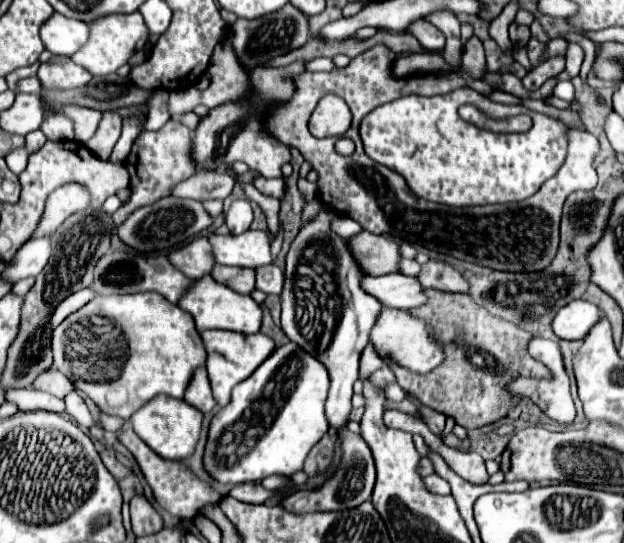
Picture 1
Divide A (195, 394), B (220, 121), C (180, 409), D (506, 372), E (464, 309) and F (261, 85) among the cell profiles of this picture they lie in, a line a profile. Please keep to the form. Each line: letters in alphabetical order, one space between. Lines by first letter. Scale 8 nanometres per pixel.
A
B F
C
D E

